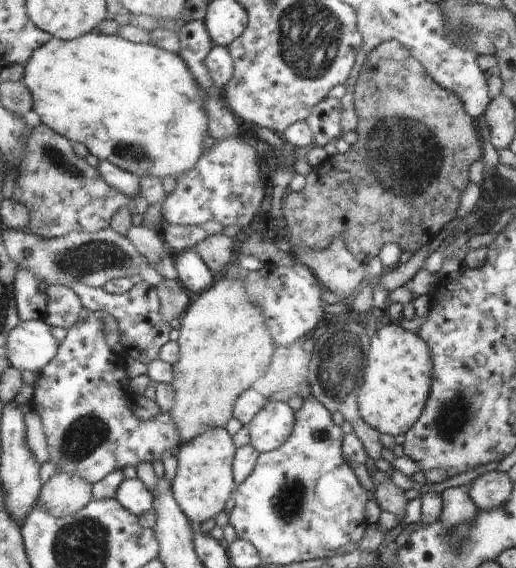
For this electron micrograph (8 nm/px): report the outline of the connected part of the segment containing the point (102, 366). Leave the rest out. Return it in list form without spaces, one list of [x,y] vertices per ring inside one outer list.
[[[91,311],[84,320],[79,319],[74,326],[68,329],[66,338],[64,338],[62,344],[58,346],[56,356],[54,356],[54,359],[39,373],[38,385],[34,388],[31,405],[33,410],[39,415],[44,435],[47,439],[50,461],[57,465],[59,471],[76,474],[92,484],[99,482],[113,471],[121,470],[126,466],[136,467],[137,464],[142,461],[153,463],[153,460],[156,460],[156,458],[161,460],[161,456],[166,450],[171,450],[173,454],[177,454],[178,449],[182,445],[177,434],[177,429],[175,428],[175,423],[171,420],[168,412],[159,412],[152,419],[146,421],[140,421],[131,414],[130,407],[133,404],[128,399],[130,391],[126,390],[126,388],[128,389],[130,378],[127,372],[124,372],[124,368],[118,368],[118,366],[116,366],[116,361],[116,354],[109,349],[108,342],[106,342],[105,320],[101,318],[100,311]]]

